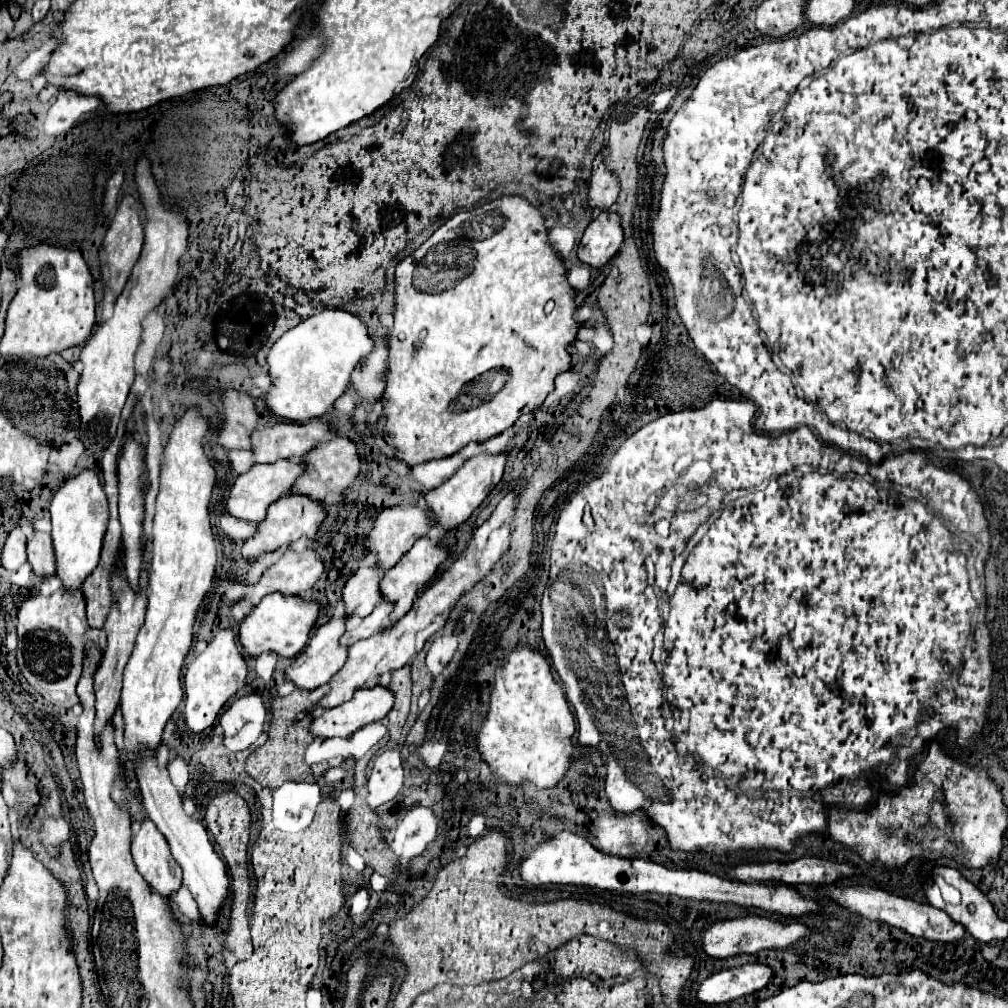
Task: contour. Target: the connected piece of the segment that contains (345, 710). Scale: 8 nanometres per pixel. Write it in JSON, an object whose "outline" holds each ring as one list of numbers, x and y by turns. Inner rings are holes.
{"outline":[[385,687,355,691,353,699,313,717,309,733,317,739,349,737,357,729,383,719,393,707,393,695]]}

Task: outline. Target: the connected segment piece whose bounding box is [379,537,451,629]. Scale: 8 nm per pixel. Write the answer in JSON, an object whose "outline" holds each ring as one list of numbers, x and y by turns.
{"outline":[[421,537,419,541,415,541,415,545,397,561,395,567,391,567,391,569,383,575,383,579,381,579,381,583,379,583,379,593,381,593,383,601,391,601,391,603,395,605,395,609,391,611,391,617,387,619,387,623,383,625,383,629,385,629,385,627,391,627,395,621,399,621,399,619,409,611,409,607,411,607,413,599,417,597,417,593,421,593,423,587,437,575,439,565,443,565,443,563,449,561,449,559,451,559,451,557,449,557,449,551,443,549,443,547,439,547,437,543,433,543,431,539]]}

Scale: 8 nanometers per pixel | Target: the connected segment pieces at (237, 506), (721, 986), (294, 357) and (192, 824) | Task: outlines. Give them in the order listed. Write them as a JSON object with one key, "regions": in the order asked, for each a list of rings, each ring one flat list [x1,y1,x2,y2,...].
{"regions":[[[275,461,269,465,253,465,247,473,239,475,231,487,231,493,225,501,225,509,229,515,243,519,247,523,259,523,265,517,265,511,271,503,275,503,279,497,285,497,285,493,291,489,295,479,303,473,303,463,299,461]],[[743,965,723,969,699,983,695,999,705,1005,733,1001,737,997,755,993,771,979,771,967,767,965]],[[323,311,301,321,297,327,289,329,267,355,273,387,263,399,265,411,291,423,323,417,333,401,345,393,349,387,349,375,355,365,371,353,373,345,375,341,367,335,367,325,347,311]],[[153,751,145,753,145,757,139,759,137,769,139,769,137,775,139,775,139,787,141,787,147,817,167,837,171,853,183,869,183,883,189,887,193,899,197,901,203,919,209,923,215,923,217,911,229,893,229,875,227,875,225,863,221,861,221,857,215,853,213,845,209,843,209,835,207,835,205,827,199,821,185,815,183,801,181,801,179,793,175,791,167,769,157,767,157,753,153,753]]]}

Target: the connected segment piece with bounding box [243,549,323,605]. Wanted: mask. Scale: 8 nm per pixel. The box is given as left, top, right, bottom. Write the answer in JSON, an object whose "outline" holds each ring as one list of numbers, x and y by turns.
{"outline":[[313,549,303,553,285,551,277,563,269,565,261,579,249,585,243,599,257,605,257,601,267,593,281,593,281,595,299,595,309,591,323,575,323,563,317,559]]}

